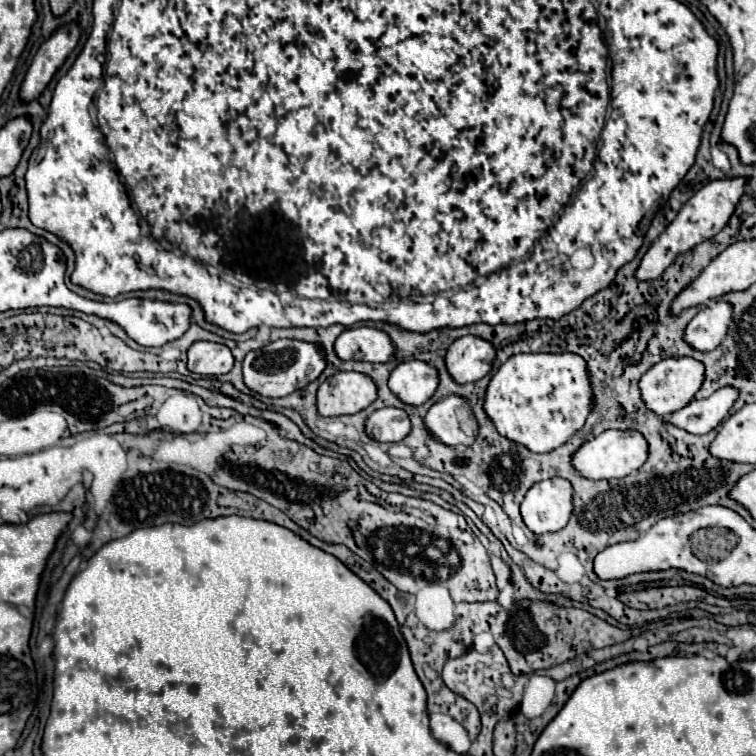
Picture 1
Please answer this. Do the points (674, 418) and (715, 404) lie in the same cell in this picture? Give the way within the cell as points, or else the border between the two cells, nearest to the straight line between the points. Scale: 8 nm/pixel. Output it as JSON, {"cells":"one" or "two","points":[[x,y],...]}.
{"cells":"one","points":[[680,416]]}

